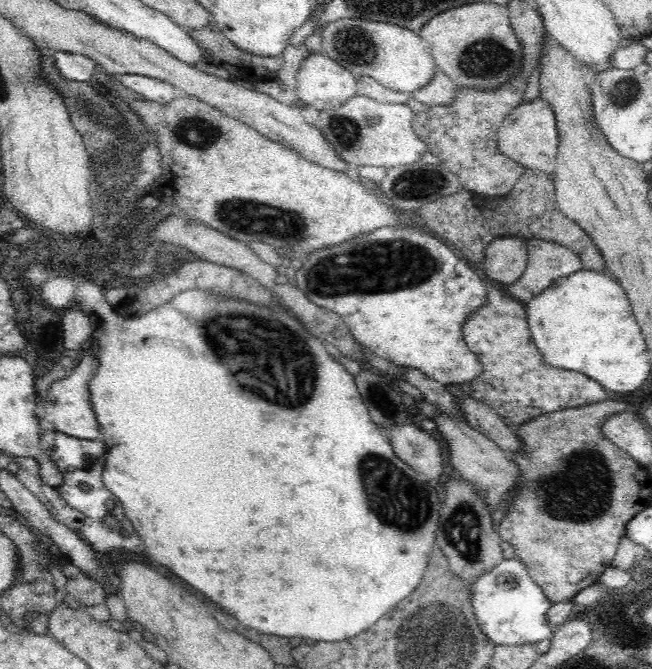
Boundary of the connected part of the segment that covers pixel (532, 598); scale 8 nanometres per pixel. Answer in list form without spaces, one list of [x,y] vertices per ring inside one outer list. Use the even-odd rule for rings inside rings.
[[[513,554],[498,564],[491,572],[485,573],[471,587],[471,604],[482,633],[496,646],[518,646],[535,644],[551,639],[554,628],[548,621],[548,610],[553,603],[545,596],[543,589],[532,579],[526,566]]]

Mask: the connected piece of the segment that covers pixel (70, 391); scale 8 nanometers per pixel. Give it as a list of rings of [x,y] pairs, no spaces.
[[[89,343],[81,351],[82,356],[70,376],[55,380],[45,394],[42,400],[45,406],[45,419],[54,423],[54,430],[86,440],[101,438],[100,425],[90,401],[90,380],[96,372],[98,350],[94,343]]]

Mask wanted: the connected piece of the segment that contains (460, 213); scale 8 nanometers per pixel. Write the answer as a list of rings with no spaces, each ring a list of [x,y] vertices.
[[[525,168],[522,176],[517,180],[514,188],[512,188],[512,192],[508,192],[504,197],[485,197],[462,188],[456,194],[443,196],[438,198],[438,200],[423,204],[417,212],[422,217],[422,228],[446,241],[462,258],[466,259],[474,267],[483,268],[484,249],[487,248],[490,242],[494,239],[510,236],[520,237],[524,240],[542,239],[556,242],[575,252],[581,258],[584,269],[591,271],[605,269],[600,249],[592,241],[590,235],[558,209],[553,177],[544,171]]]

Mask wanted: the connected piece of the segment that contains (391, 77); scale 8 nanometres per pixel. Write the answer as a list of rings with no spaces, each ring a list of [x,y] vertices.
[[[346,18],[322,24],[319,33],[322,37],[321,51],[349,70],[354,78],[371,77],[385,88],[396,90],[396,92],[414,93],[429,84],[433,76],[436,75],[437,66],[430,47],[420,36],[416,36],[416,32],[412,32],[408,28],[387,22]]]

